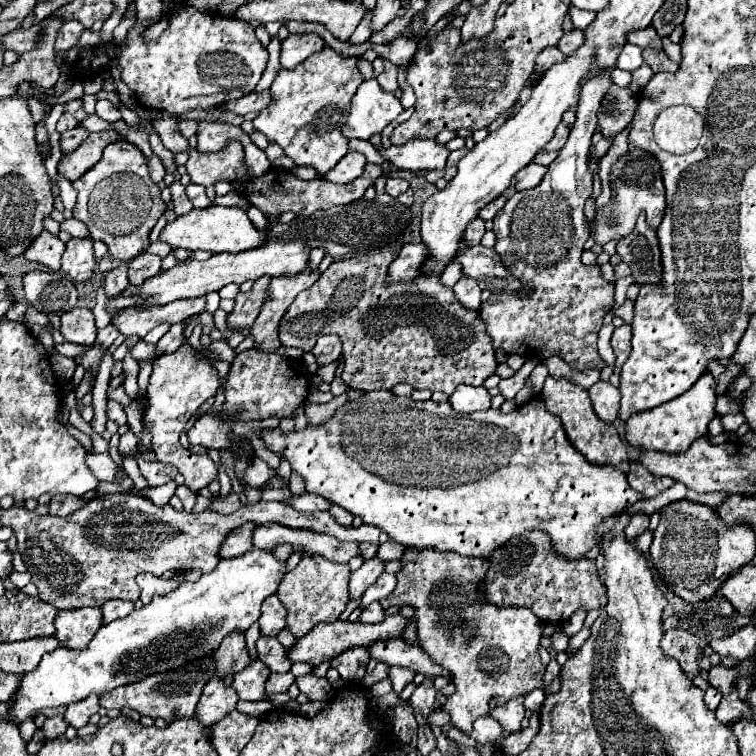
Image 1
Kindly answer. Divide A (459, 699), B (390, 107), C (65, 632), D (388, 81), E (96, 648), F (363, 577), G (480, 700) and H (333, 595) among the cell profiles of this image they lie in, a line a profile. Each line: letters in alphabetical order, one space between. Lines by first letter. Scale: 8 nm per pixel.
A G
B
C
D
E
F
H

